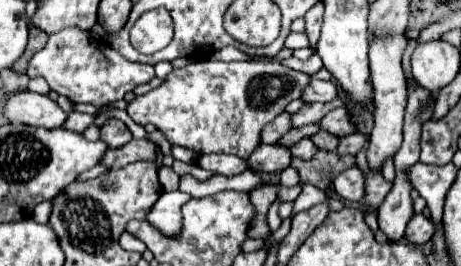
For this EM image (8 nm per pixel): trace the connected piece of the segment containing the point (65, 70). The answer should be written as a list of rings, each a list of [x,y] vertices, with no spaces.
[[[66,27],[48,37],[44,49],[40,49],[28,63],[26,75],[30,79],[42,77],[48,81],[50,89],[58,95],[68,97],[72,103],[92,103],[92,105],[110,105],[122,99],[136,85],[142,85],[154,77],[154,65],[132,63],[112,51],[106,41],[98,41],[90,31],[78,27]]]

